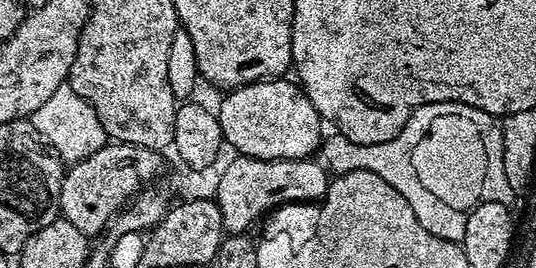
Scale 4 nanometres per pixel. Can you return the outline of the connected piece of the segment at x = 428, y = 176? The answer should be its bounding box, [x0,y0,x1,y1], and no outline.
[321,102,517,243]

